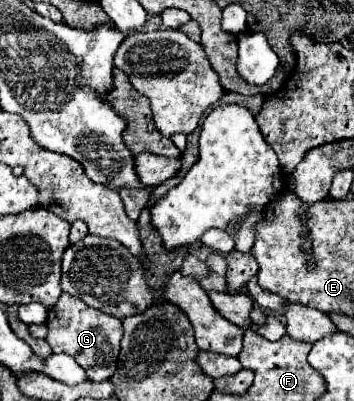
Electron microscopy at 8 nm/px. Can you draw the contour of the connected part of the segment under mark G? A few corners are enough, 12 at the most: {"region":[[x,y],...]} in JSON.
{"region":[[61,293],[47,315],[53,353],[91,381],[115,373],[121,319]]}

